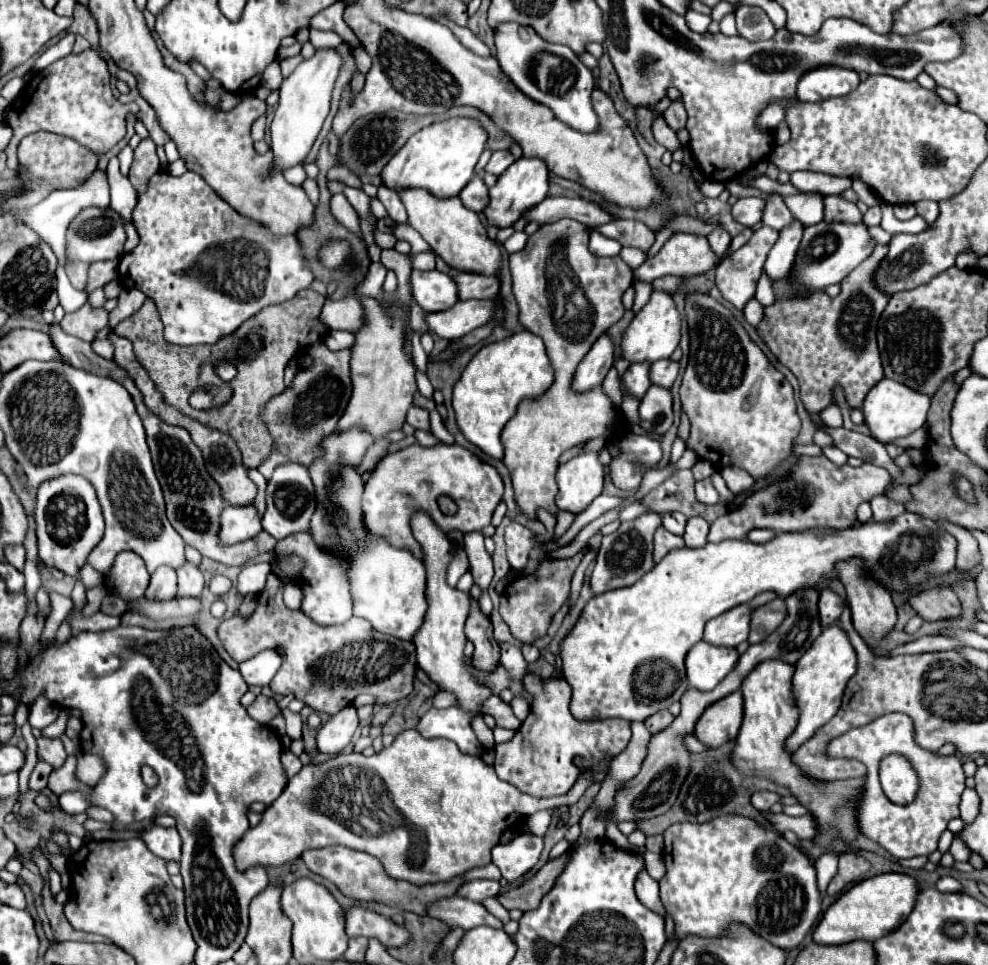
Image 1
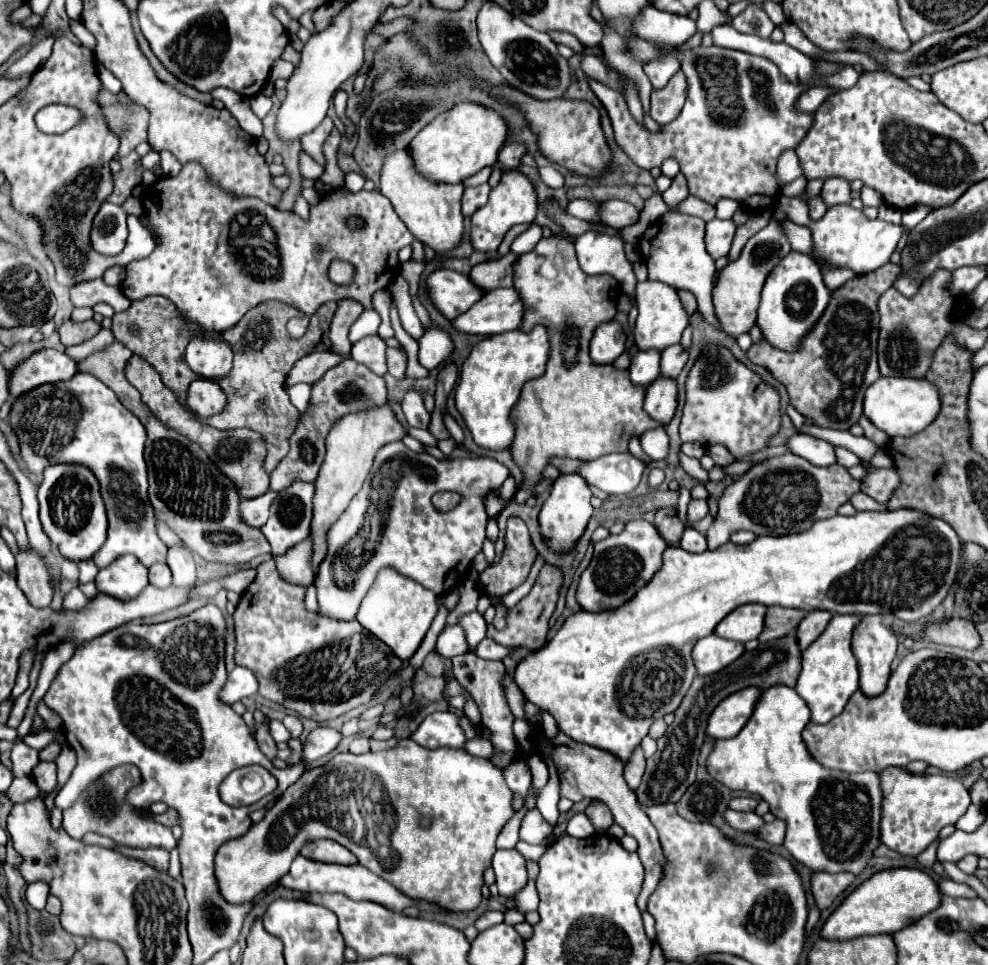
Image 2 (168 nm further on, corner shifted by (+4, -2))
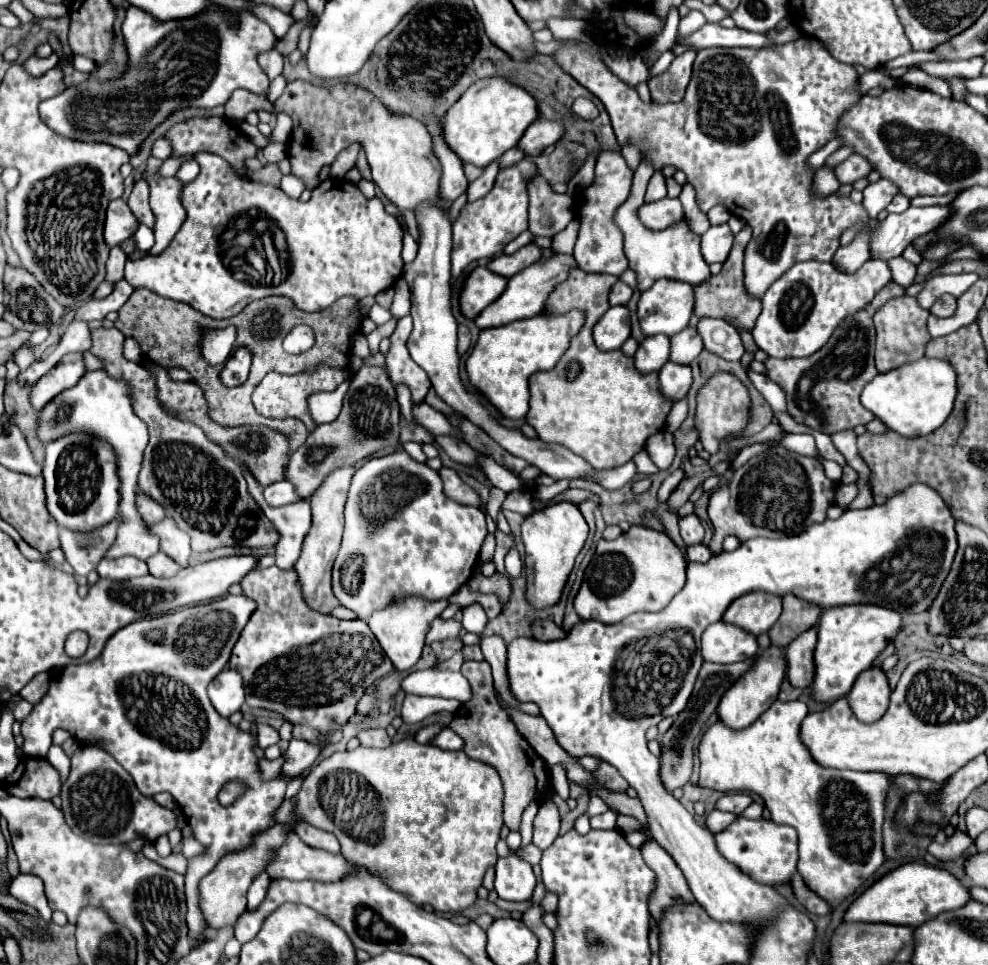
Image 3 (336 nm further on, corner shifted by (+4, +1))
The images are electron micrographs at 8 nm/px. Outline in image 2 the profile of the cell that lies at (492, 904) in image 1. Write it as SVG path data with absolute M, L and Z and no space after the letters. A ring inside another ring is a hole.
M404 738L404 740L398 740L398 744L390 750L384 750L384 752L366 752L366 754L336 754L328 766L322 766L322 768L316 768L316 770L306 770L300 780L296 784L292 784L280 798L278 802L266 812L264 820L260 820L258 824L252 824L250 830L246 834L242 834L240 838L234 838L234 840L228 840L216 854L216 876L218 876L218 884L220 884L220 892L224 892L226 900L230 902L244 902L244 900L252 900L256 898L262 890L266 890L270 884L278 882L288 870L290 870L290 864L292 860L300 854L300 848L308 842L308 840L334 840L338 844L342 844L344 848L348 848L362 866L366 866L368 870L376 872L380 878L388 880L392 886L396 886L398 890L402 890L406 896L410 898L418 898L418 900L432 900L432 902L438 902L442 908L448 908L452 912L468 912L468 910L476 910L482 902L482 894L480 894L480 888L484 884L482 880L482 874L484 870L490 866L492 862L492 856L496 852L496 838L500 834L500 830L504 828L504 824L516 814L514 806L512 806L512 790L506 786L504 782L504 776L502 776L502 770L498 766L494 766L490 760L486 758L476 758L472 754L468 754L466 750L460 750L456 752L456 748L436 748L436 750L430 750L430 748L422 748L420 744L416 744L412 738ZM356 824L364 824L364 838L360 840L354 840L354 834L356 834ZM386 846L390 846L392 850L392 858L400 860L400 866L384 866L382 864L382 852L386 850Z

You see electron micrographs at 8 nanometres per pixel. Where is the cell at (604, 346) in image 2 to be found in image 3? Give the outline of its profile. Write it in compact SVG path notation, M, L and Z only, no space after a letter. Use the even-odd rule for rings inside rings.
M624 305L610 307L594 325L594 341L602 351L620 349L628 337L630 337L630 311Z

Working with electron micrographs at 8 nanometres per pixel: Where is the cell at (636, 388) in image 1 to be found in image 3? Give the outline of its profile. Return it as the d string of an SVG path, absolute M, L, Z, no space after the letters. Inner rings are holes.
M656 335L656 337L646 337L636 355L636 369L642 369L642 373L658 371L668 359L670 359L670 337L666 335Z

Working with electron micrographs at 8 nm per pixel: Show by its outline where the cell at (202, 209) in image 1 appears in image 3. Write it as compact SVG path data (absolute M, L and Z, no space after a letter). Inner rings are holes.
M196 153L196 161L198 161L198 165L200 165L200 175L192 181L192 183L186 183L184 185L184 189L182 189L182 205L184 205L184 209L186 209L186 221L184 221L184 225L180 227L180 231L176 233L176 237L172 239L172 243L168 245L168 249L162 253L162 255L146 255L146 257L142 257L142 259L134 259L134 261L128 261L126 263L126 275L124 275L124 279L132 285L132 287L146 287L146 289L150 289L150 291L156 291L158 295L164 295L164 297L168 297L168 299L176 299L176 301L182 301L182 303L188 303L192 309L196 309L196 311L200 311L200 313L204 313L204 315L208 315L208 317L212 317L212 319L228 319L228 317L234 317L234 315L238 315L250 301L256 301L256 299L262 299L262 297L268 297L268 295L286 295L286 297L290 297L294 303L296 303L296 307L298 309L302 309L302 311L320 311L320 309L326 309L328 305L332 305L336 299L340 299L340 297L344 297L344 295L352 295L352 297L356 297L358 301L362 299L362 297L366 297L366 295L378 295L380 291L386 291L388 287L392 287L394 285L394 281L402 275L402 269L404 269L404 261L402 261L402 255L400 255L400 251L402 251L402 227L398 225L398 221L392 217L392 215L388 215L386 211L384 211L384 205L382 205L382 201L378 199L378 197L374 197L374 199L366 199L364 195L362 195L362 191L356 187L356 185L352 185L352 183L348 183L348 181L344 181L344 179L324 179L324 181L320 181L320 185L312 191L312 199L310 201L306 201L306 203L302 203L302 201L296 201L296 199L290 199L282 189L278 189L278 187L274 187L274 185L268 185L268 183L262 183L262 181L254 181L254 179L242 179L242 177L238 177L238 173L222 159L222 157L218 157L218 155L212 155L212 153ZM248 211L258 211L258 213L264 213L264 217L268 217L270 219L270 225L268 225L268 229L270 229L270 245L272 245L272 257L266 257L266 249L268 247L260 247L260 245L254 245L254 249L258 249L260 253L262 253L262 257L264 257L264 261L266 261L266 265L264 265L264 269L260 271L260 269L256 269L254 265L244 265L244 247L232 247L232 237L226 237L226 233L228 233L228 229L230 229L230 223L232 221L236 221L240 215L246 215ZM270 259L276 259L276 289L274 289L274 269L272 269L272 261Z

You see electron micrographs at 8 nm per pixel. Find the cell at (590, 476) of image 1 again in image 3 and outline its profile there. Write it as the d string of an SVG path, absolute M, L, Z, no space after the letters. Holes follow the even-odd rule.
M556 503L540 513L532 513L522 523L524 569L526 569L526 599L534 609L546 609L560 601L574 559L588 537L588 525L574 503Z

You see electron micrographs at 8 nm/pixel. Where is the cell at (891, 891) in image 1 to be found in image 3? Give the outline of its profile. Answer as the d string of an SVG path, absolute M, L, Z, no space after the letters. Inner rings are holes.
M906 863L886 873L872 887L868 887L846 911L844 921L862 923L898 923L920 927L922 923L938 917L944 911L964 907L972 901L970 889L962 885L950 871L926 863Z

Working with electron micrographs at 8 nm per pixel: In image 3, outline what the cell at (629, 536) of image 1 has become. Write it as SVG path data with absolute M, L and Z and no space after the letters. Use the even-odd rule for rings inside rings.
M632 525L630 531L622 533L618 539L606 541L600 539L596 553L590 561L590 567L584 573L582 587L574 599L574 609L582 621L602 621L602 623L618 623L624 617L638 613L638 611L660 611L664 609L672 597L684 587L686 583L686 563L678 547L668 539L664 533L644 529L640 525Z

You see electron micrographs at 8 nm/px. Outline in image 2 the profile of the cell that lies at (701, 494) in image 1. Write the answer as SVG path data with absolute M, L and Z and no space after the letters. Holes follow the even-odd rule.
M692 498L688 504L688 524L686 526L690 526L692 520L704 518L706 514L708 514L708 500L706 498Z

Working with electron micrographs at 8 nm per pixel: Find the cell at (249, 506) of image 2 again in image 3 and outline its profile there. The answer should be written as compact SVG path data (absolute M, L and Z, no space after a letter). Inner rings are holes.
M278 481L278 483L272 483L272 485L264 487L264 497L274 507L290 505L290 503L300 501L300 495L296 493L296 489L290 481Z

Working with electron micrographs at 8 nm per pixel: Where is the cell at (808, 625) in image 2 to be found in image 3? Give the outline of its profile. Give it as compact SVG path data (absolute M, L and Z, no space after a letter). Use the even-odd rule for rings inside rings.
M812 627L796 637L786 647L788 659L788 681L798 689L806 689L814 681L814 647L816 647L818 629Z

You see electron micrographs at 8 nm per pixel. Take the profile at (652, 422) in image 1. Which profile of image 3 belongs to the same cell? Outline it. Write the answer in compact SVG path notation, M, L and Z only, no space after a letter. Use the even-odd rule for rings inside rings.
M668 361L660 369L660 391L664 393L664 397L678 401L686 397L690 385L692 385L690 365L678 365L678 363Z

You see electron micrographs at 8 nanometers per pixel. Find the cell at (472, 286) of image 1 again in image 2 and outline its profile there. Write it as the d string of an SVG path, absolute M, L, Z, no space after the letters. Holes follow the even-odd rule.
M506 254L498 260L476 264L470 272L470 280L484 292L490 292L496 288L510 288L514 260L516 260L514 254Z

